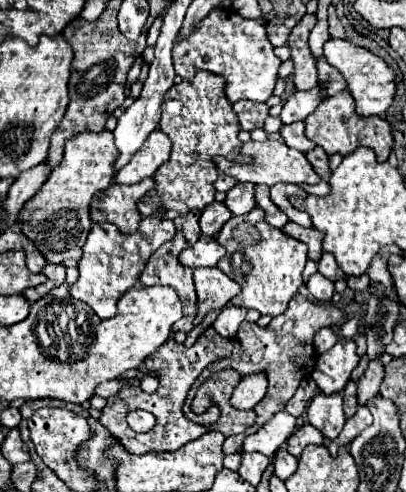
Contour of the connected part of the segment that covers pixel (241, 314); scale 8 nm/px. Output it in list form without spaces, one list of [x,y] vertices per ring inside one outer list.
[[[227,305],[227,307],[219,313],[219,317],[217,317],[217,321],[213,323],[213,327],[215,327],[215,331],[217,331],[219,335],[231,339],[233,335],[237,335],[241,323],[245,321],[245,315],[247,315],[247,309]]]

